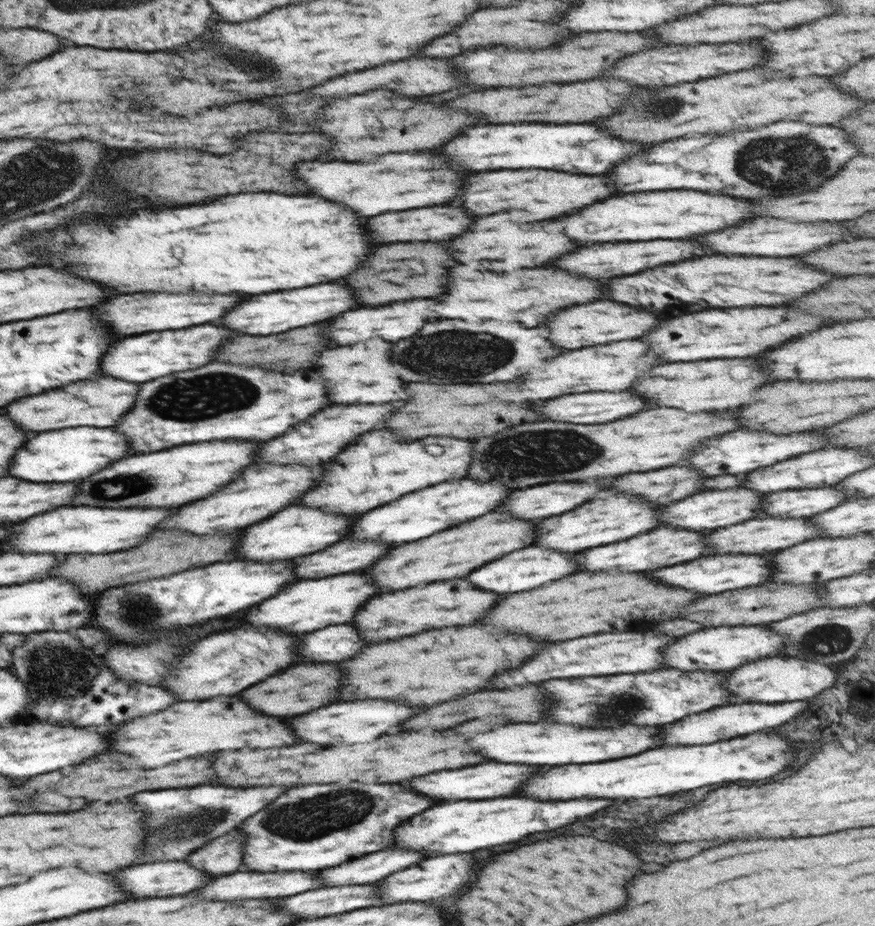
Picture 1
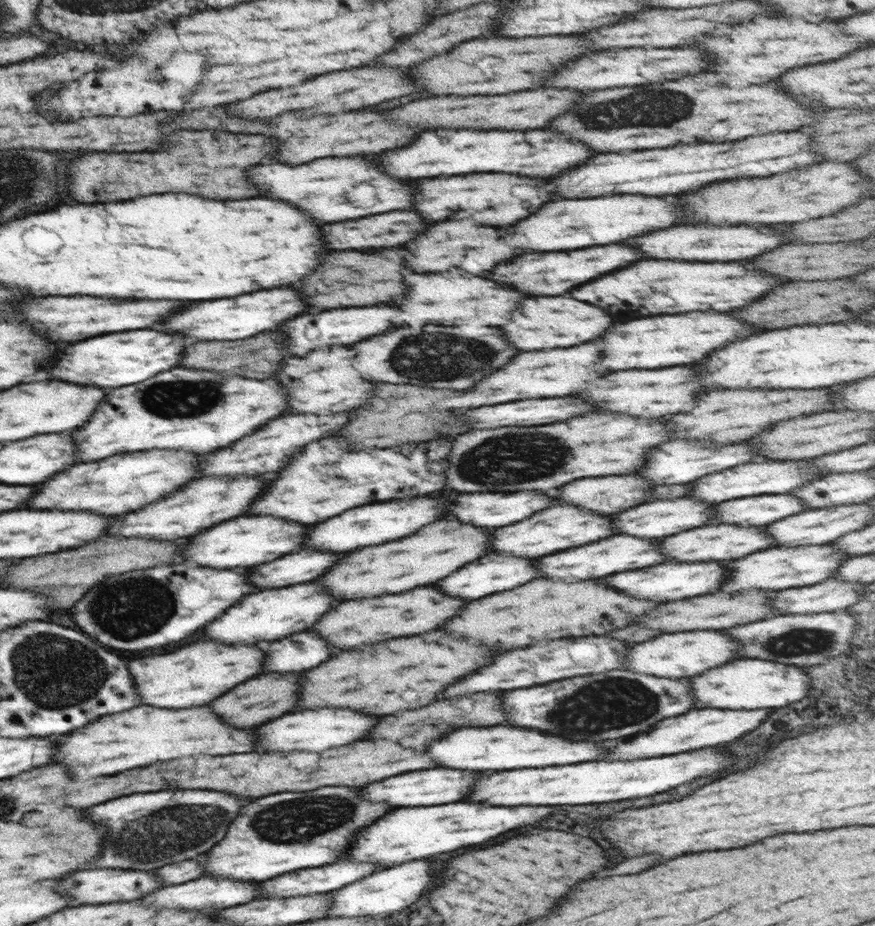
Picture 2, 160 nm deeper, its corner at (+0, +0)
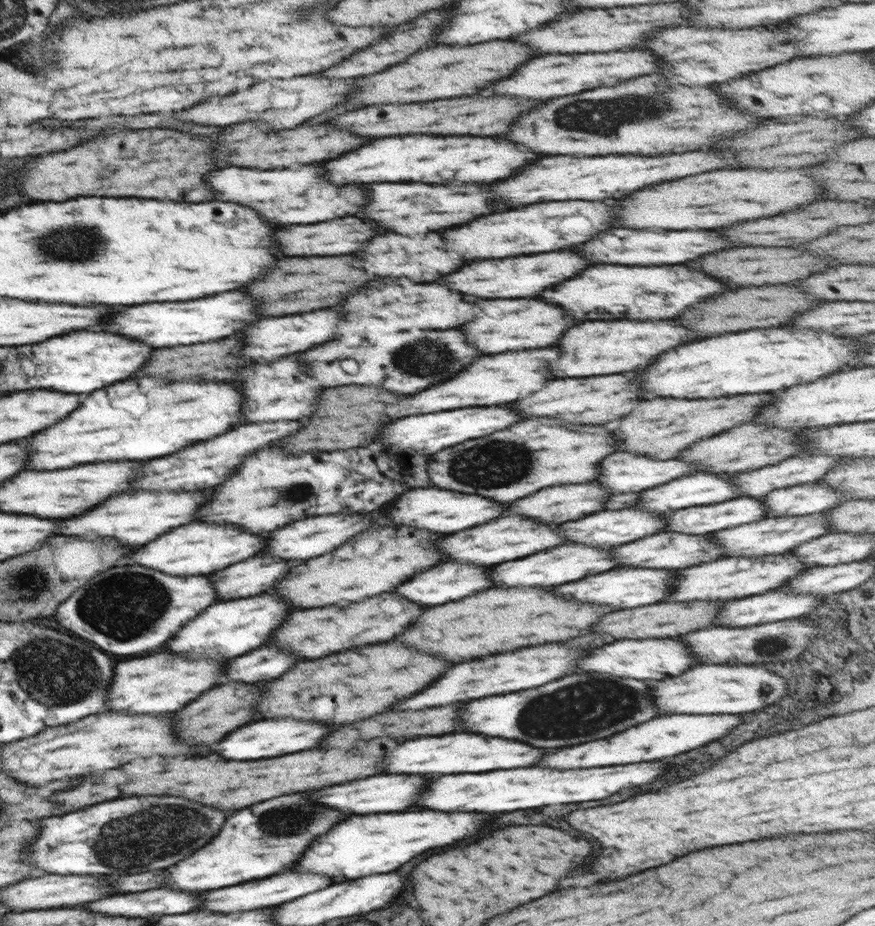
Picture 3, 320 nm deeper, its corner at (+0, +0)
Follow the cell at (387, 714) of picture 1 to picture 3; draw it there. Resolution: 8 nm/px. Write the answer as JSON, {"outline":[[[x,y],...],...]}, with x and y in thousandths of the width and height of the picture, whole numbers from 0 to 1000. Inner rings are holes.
{"outline":[[[318,775],[318,778],[297,778],[283,784],[277,784],[274,788],[267,788],[261,793],[254,801],[245,806],[245,812],[261,819],[261,821],[295,821],[295,819],[313,819],[343,812],[343,810],[354,810],[361,808],[361,803],[368,801],[368,797],[377,790],[377,784],[359,782],[359,780],[341,780],[334,775]]]}

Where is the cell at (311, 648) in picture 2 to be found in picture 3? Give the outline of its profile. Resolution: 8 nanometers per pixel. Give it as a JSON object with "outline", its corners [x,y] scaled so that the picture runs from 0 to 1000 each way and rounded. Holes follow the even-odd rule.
{"outline":[[[295,700],[283,704],[283,708],[265,711],[258,717],[258,730],[267,737],[295,737],[322,730],[341,715],[338,708],[331,708],[318,700]]]}

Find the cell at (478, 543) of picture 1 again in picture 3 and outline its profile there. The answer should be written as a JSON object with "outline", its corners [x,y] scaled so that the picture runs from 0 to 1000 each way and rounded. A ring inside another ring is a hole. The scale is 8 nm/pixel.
{"outline":[[[448,568],[421,570],[389,590],[389,594],[379,594],[336,611],[329,618],[329,624],[313,633],[313,639],[338,657],[366,657],[386,652],[389,648],[409,650],[421,644],[446,639],[471,620],[505,607],[503,596],[496,594],[496,585],[505,579],[507,577],[489,577],[487,572],[471,572],[464,568],[455,572]]]}

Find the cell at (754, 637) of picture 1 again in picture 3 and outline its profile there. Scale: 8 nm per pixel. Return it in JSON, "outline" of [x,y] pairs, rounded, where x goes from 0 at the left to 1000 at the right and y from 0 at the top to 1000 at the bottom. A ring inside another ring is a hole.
{"outline":[[[738,689],[738,691],[706,691],[702,695],[679,700],[661,717],[661,726],[686,726],[709,732],[754,734],[761,730],[777,730],[784,719],[795,717],[786,700],[770,689]]]}

